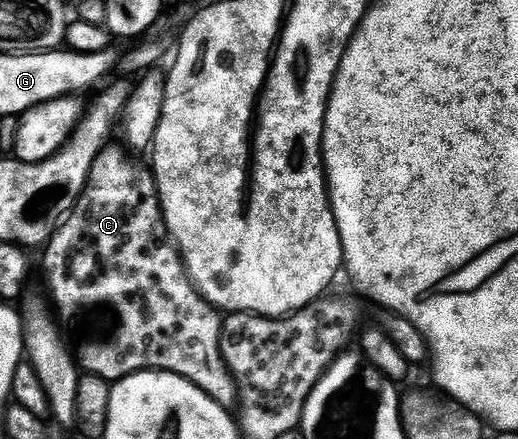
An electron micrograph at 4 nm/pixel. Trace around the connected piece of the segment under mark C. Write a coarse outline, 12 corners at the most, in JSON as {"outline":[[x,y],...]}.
{"outline":[[96,156],[45,247],[81,369],[179,374],[226,410],[223,315],[154,171]]}

